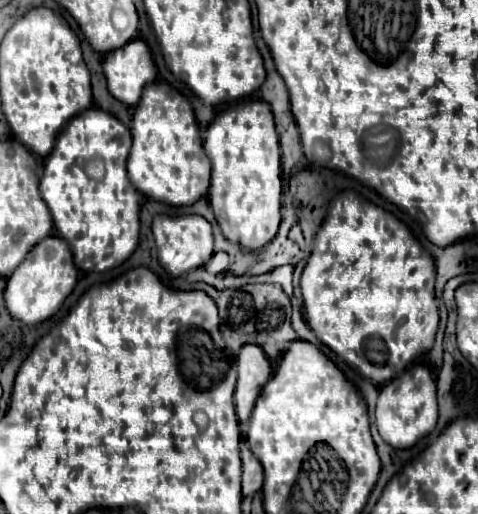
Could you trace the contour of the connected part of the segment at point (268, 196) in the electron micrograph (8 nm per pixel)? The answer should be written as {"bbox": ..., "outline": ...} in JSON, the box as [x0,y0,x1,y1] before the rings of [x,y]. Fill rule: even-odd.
{"bbox":[205,100,281,250],"outline":[[[263,100],[237,102],[205,130],[205,152],[211,160],[209,204],[223,236],[247,250],[267,246],[281,224],[281,148],[271,108]]]}

